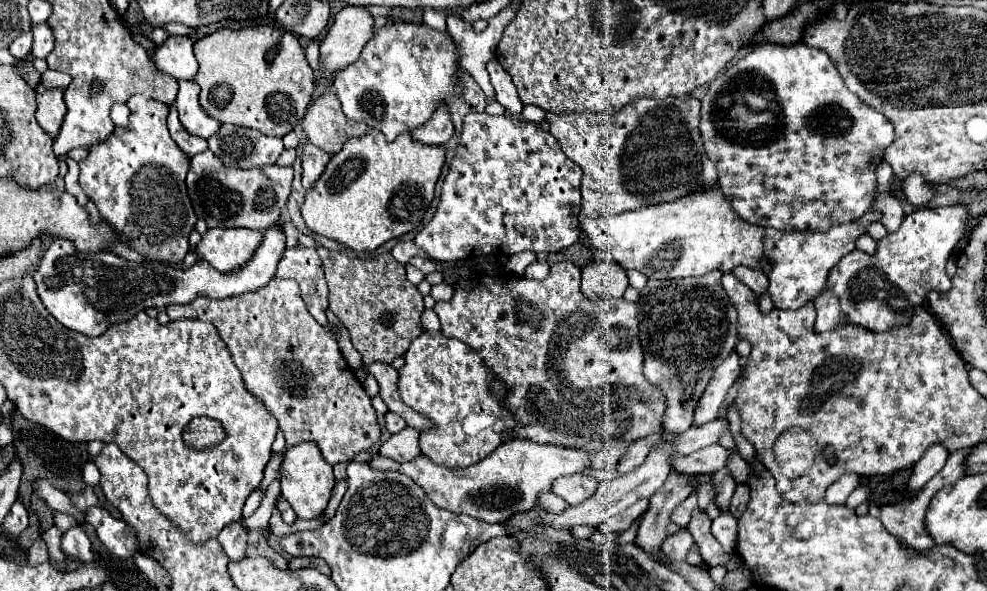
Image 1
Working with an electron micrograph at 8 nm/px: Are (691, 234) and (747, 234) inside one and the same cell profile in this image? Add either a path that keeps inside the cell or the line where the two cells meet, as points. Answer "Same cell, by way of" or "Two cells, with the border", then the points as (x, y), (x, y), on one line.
Same cell, by way of (706, 235), (738, 246)

